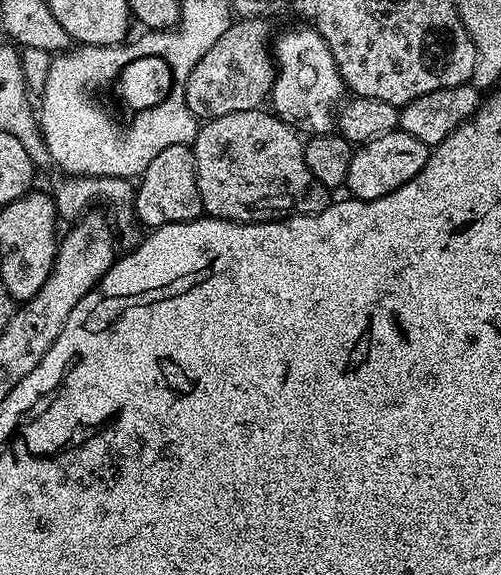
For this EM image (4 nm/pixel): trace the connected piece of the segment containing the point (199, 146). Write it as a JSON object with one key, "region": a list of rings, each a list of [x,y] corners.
{"region":[[[267,108],[233,112],[229,116],[221,116],[220,118],[204,121],[200,125],[199,132],[196,134],[193,143],[195,171],[197,172],[197,190],[201,192],[201,204],[203,205],[204,215],[208,218],[220,218],[226,222],[276,222],[279,218],[292,218],[295,214],[316,214],[331,205],[333,201],[332,191],[322,186],[313,176],[313,172],[309,172],[309,164],[305,164],[303,143],[304,139],[300,137],[294,126],[290,126],[288,122],[282,122],[278,114]]]}

